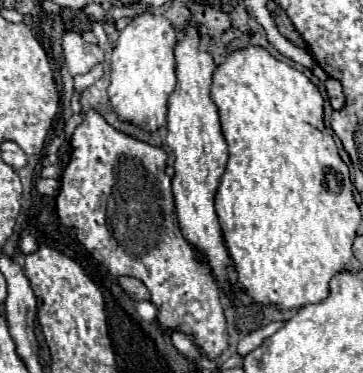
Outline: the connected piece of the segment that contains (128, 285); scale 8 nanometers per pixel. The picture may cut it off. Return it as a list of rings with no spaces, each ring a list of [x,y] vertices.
[[[122,276],[118,278],[120,286],[124,288],[124,292],[132,298],[132,300],[150,300],[150,292],[148,288],[138,280],[138,278],[132,278],[132,276]]]

